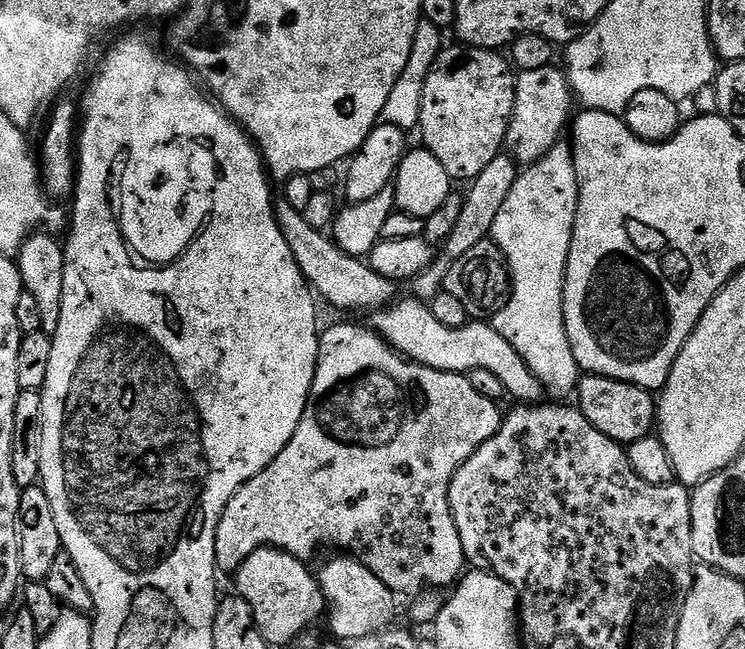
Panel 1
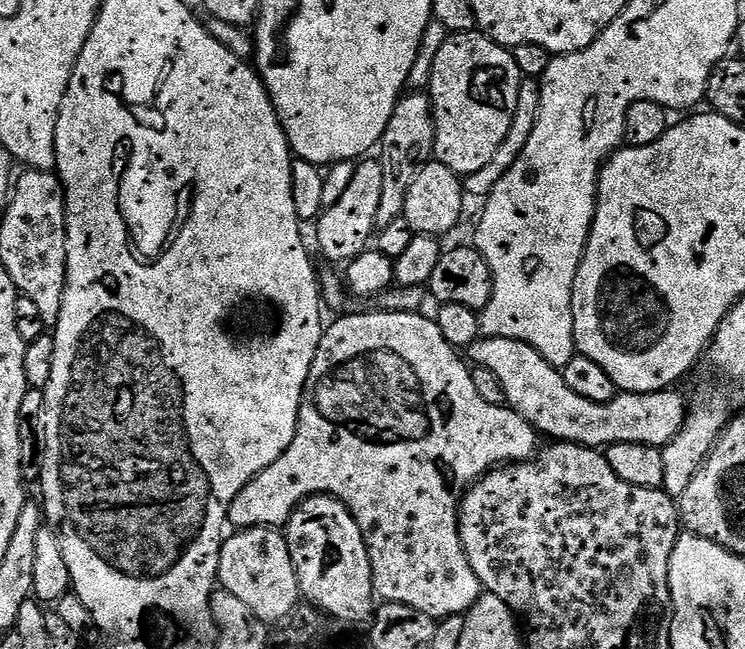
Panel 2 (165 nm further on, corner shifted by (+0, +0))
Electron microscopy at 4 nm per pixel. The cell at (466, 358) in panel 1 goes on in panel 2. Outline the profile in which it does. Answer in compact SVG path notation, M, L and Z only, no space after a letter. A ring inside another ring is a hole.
M484 336L476 341L470 349L472 355L471 363L478 368L491 370L498 382L502 382L502 390L506 390L508 399L507 407L513 408L517 414L528 424L536 429L537 433L544 432L556 442L565 444L585 444L588 448L603 449L610 444L618 442L638 442L646 446L654 446L663 449L664 445L672 441L684 425L686 415L686 396L680 390L665 390L663 392L620 392L608 404L590 402L590 398L581 398L566 386L564 374L561 369L556 368L534 346L526 342L518 342L514 338L498 338L497 336Z

